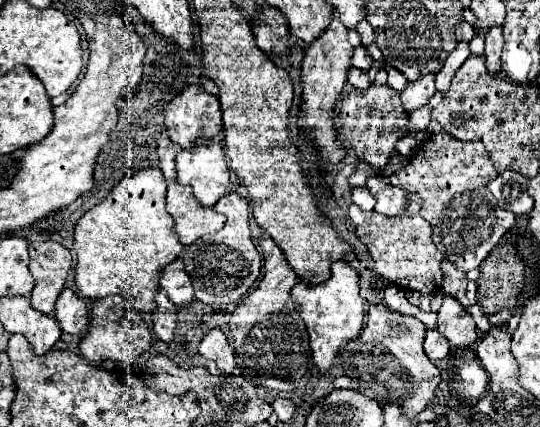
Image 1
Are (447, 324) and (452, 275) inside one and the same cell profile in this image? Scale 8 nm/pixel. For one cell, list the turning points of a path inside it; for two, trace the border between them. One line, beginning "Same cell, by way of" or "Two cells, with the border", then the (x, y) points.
Two cells, with the border (444, 296), (453, 297), (454, 299), (456, 299), (457, 302), (460, 302), (460, 305), (464, 309), (468, 310)

